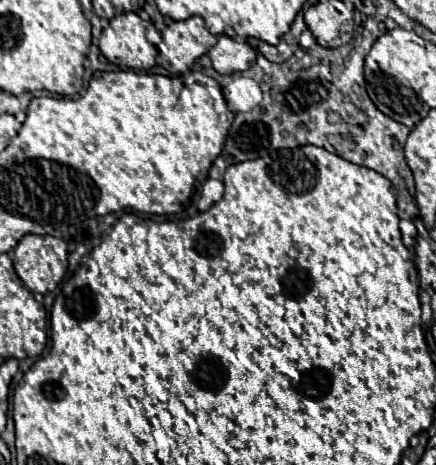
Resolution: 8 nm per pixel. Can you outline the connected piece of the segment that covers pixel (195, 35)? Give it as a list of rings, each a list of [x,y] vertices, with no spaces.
[[[201,17],[167,21],[167,27],[161,35],[162,41],[157,46],[157,64],[173,76],[184,74],[217,41],[217,37],[209,33]]]

